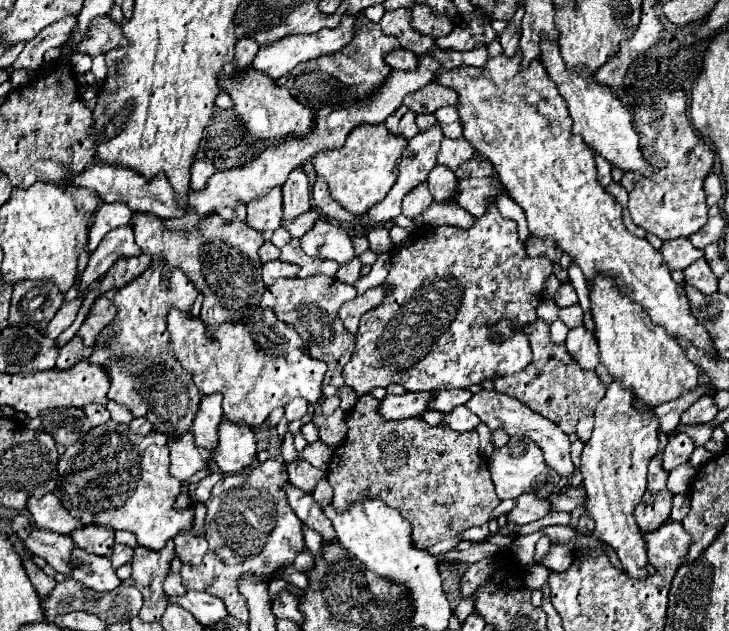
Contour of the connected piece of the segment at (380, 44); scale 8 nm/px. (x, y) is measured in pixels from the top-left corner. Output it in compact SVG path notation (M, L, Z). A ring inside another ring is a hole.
M359 16L355 22L355 38L351 44L347 44L347 48L343 48L337 54L329 54L297 64L287 76L279 78L277 84L285 86L299 104L309 106L313 112L327 106L345 108L359 100L371 98L385 84L387 74L391 74L393 70L391 66L387 66L385 54L393 52L395 48L401 48L395 36L383 34L379 24L367 20L365 16ZM349 46L351 46L351 56L349 56Z

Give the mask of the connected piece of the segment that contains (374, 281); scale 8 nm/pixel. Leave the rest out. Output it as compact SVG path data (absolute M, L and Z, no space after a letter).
M387 252L387 254L381 254L377 258L377 262L373 264L371 272L367 276L361 276L359 282L355 282L355 288L359 294L363 294L367 288L373 288L373 286L381 286L387 278L387 272L391 270L391 260L393 260L393 254Z

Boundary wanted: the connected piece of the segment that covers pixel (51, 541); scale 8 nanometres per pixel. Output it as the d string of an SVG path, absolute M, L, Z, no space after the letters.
M35 528L25 540L25 550L29 550L33 556L41 556L47 560L47 564L51 564L57 572L61 574L69 574L71 566L69 566L69 552L73 548L73 542L69 536L63 534L55 534L51 530L39 530Z

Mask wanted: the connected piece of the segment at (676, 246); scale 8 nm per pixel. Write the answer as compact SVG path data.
M675 238L663 242L659 250L669 266L669 270L685 270L693 262L703 258L703 250L697 250L689 238Z

